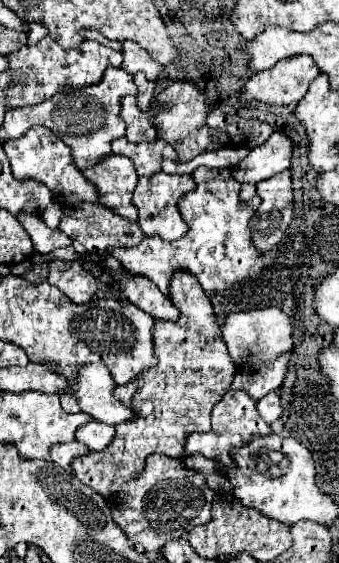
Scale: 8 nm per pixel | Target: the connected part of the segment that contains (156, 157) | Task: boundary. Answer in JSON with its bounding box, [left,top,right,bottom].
[112,138,166,176]

